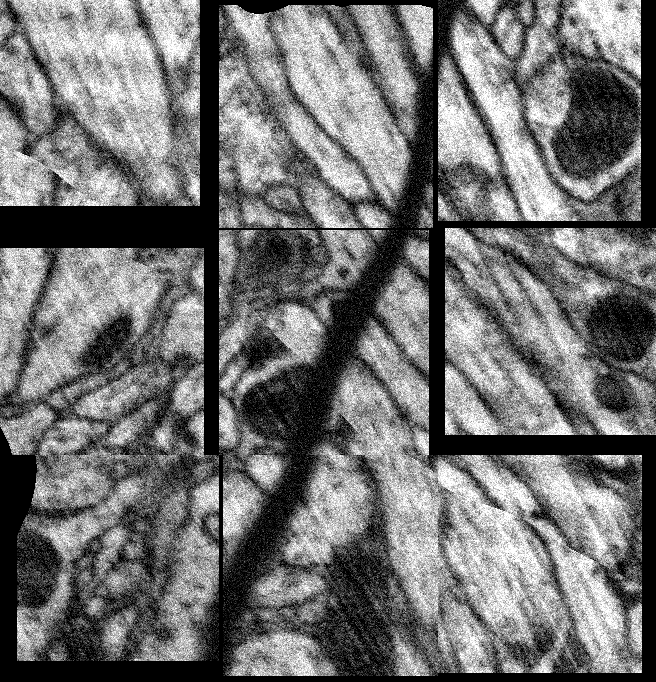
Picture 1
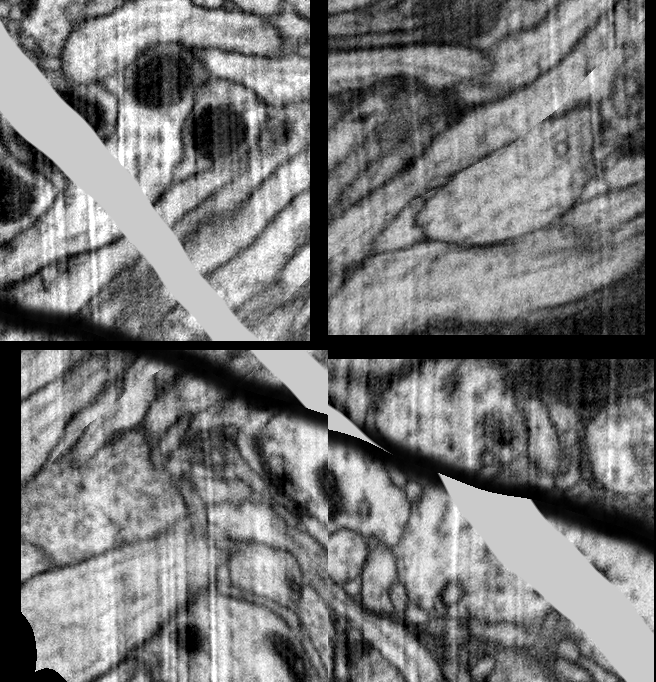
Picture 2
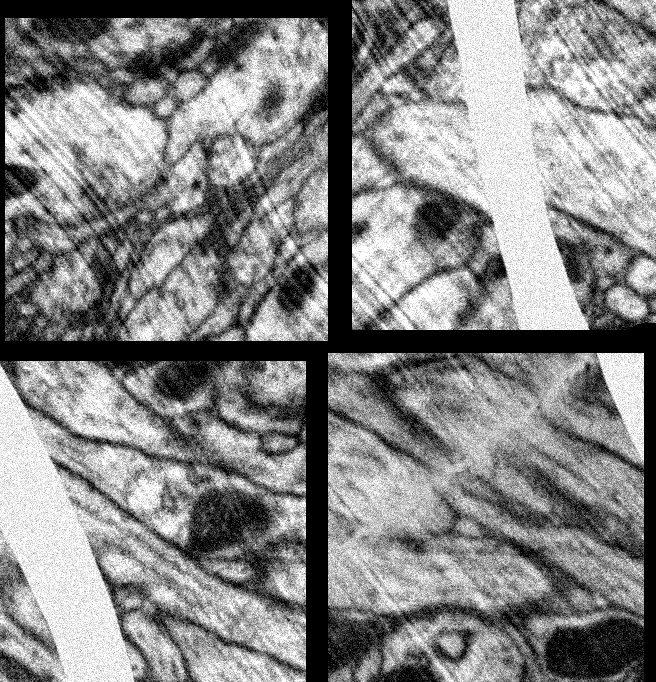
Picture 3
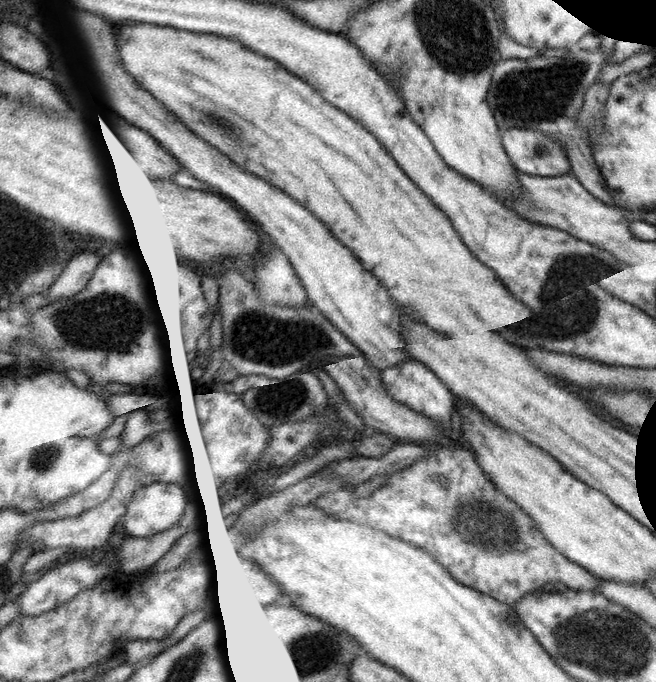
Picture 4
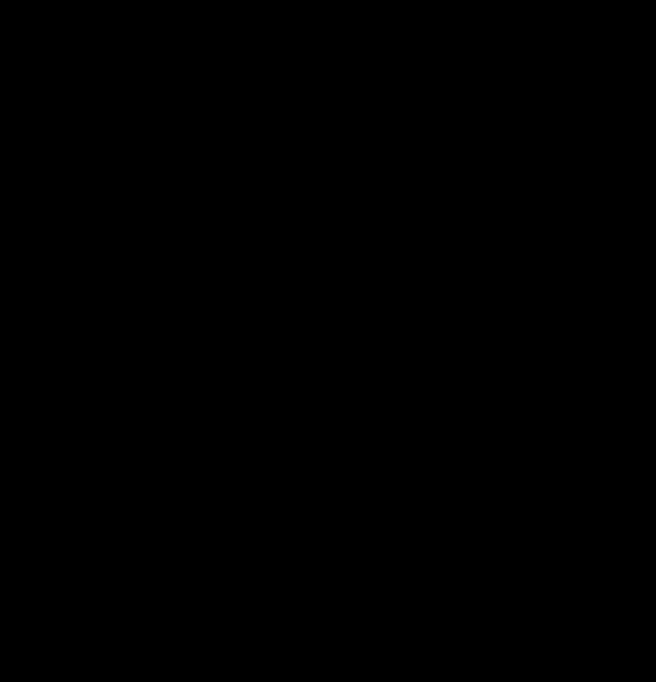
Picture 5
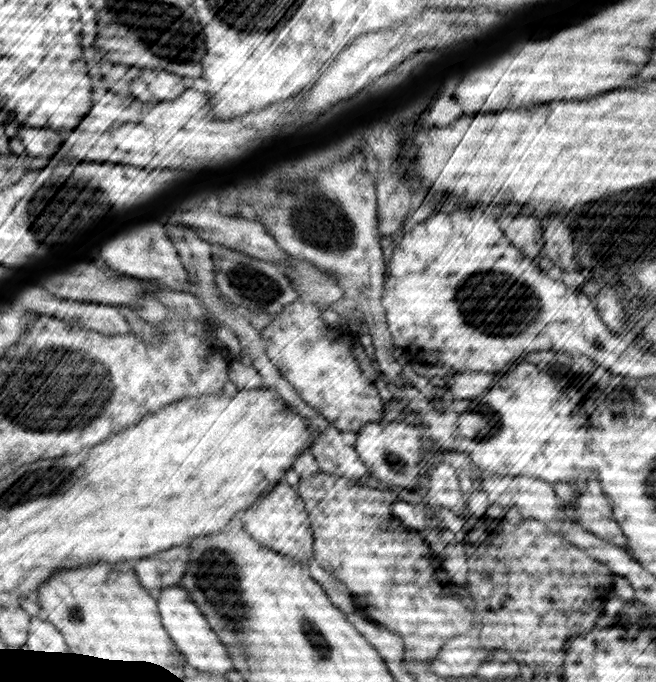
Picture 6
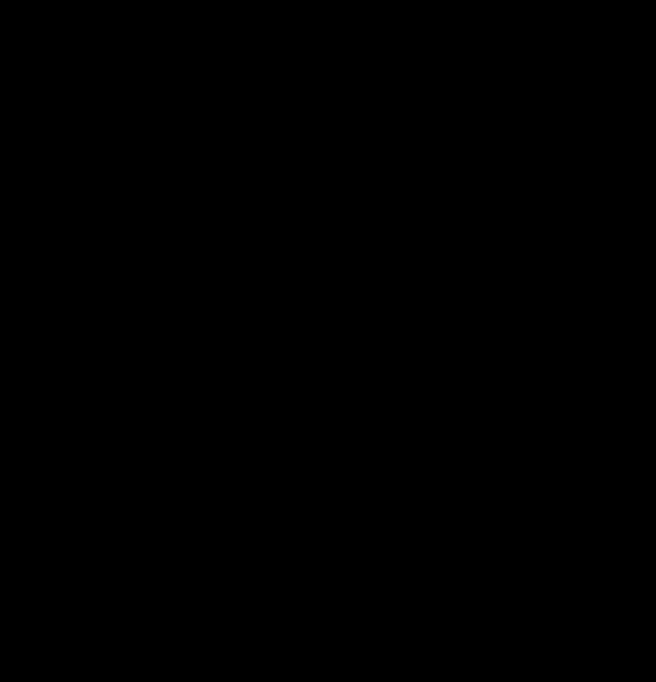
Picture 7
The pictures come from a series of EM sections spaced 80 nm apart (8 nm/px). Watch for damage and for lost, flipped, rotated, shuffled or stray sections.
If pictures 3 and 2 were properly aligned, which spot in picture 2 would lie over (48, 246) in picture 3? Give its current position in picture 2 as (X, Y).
(541, 634)

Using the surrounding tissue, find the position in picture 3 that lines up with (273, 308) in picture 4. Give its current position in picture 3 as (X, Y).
(578, 623)

